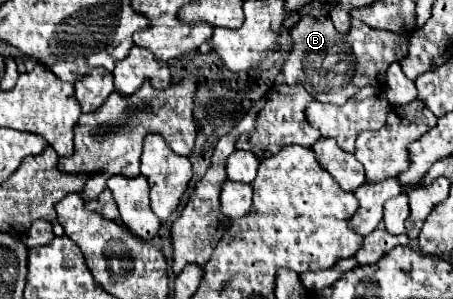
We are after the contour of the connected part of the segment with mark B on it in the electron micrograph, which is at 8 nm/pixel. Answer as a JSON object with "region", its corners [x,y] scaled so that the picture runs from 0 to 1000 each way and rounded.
{"region":[[[667,57],[645,97],[649,157],[640,191],[627,211],[627,271],[636,284],[667,278],[680,311],[711,344],[759,351],[790,298],[852,271],[852,231],[865,204],[879,204],[883,184],[901,164],[901,130],[861,104],[826,104],[821,90],[777,64],[777,90],[764,117],[746,110],[728,64],[689,64]]]}

